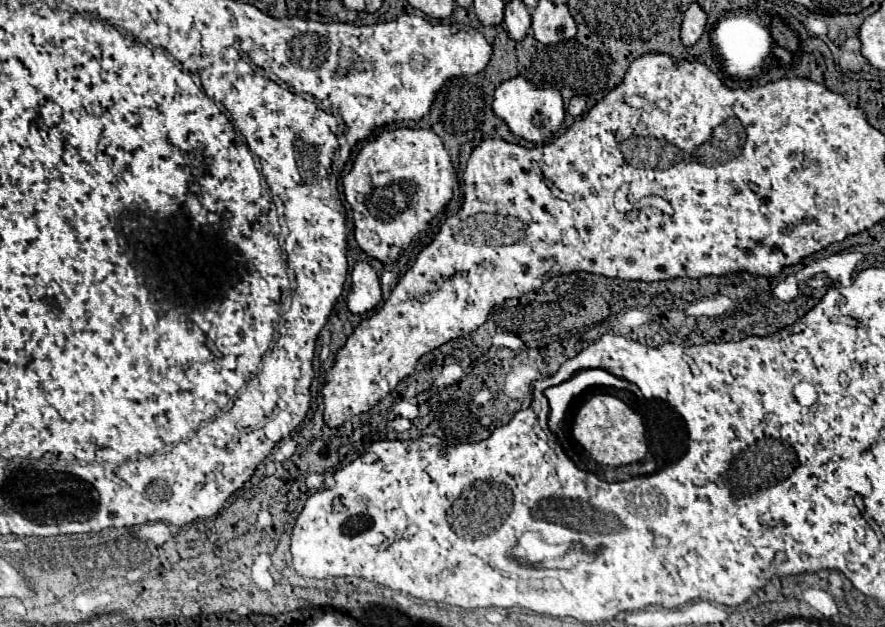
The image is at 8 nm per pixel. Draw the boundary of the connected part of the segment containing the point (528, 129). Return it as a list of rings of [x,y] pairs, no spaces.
[[[517,75],[513,79],[507,79],[495,89],[495,101],[493,101],[493,111],[497,117],[501,117],[511,133],[533,141],[533,143],[545,143],[549,141],[561,127],[563,123],[563,99],[561,93],[553,87],[543,87],[533,81],[529,81],[525,75]]]

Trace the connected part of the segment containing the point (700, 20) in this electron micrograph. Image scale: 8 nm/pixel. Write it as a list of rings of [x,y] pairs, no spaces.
[[[689,3],[681,25],[683,45],[695,45],[697,39],[703,35],[705,25],[707,25],[707,13],[703,11],[703,7],[699,3]]]

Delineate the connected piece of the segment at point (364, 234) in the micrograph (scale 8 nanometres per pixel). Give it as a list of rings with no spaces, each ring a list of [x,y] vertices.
[[[399,127],[377,135],[357,153],[353,169],[343,177],[359,247],[369,257],[389,263],[389,249],[393,245],[407,247],[449,203],[453,177],[451,159],[431,129]]]

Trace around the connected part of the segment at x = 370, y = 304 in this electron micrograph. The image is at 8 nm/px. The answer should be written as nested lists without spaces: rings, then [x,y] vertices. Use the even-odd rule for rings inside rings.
[[[357,261],[351,273],[347,307],[351,313],[367,313],[381,301],[381,285],[375,269],[367,261]]]

